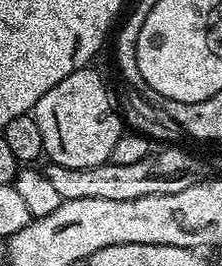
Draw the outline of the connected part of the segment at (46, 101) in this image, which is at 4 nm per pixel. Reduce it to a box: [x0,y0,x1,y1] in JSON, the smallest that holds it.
[33,65,125,169]

